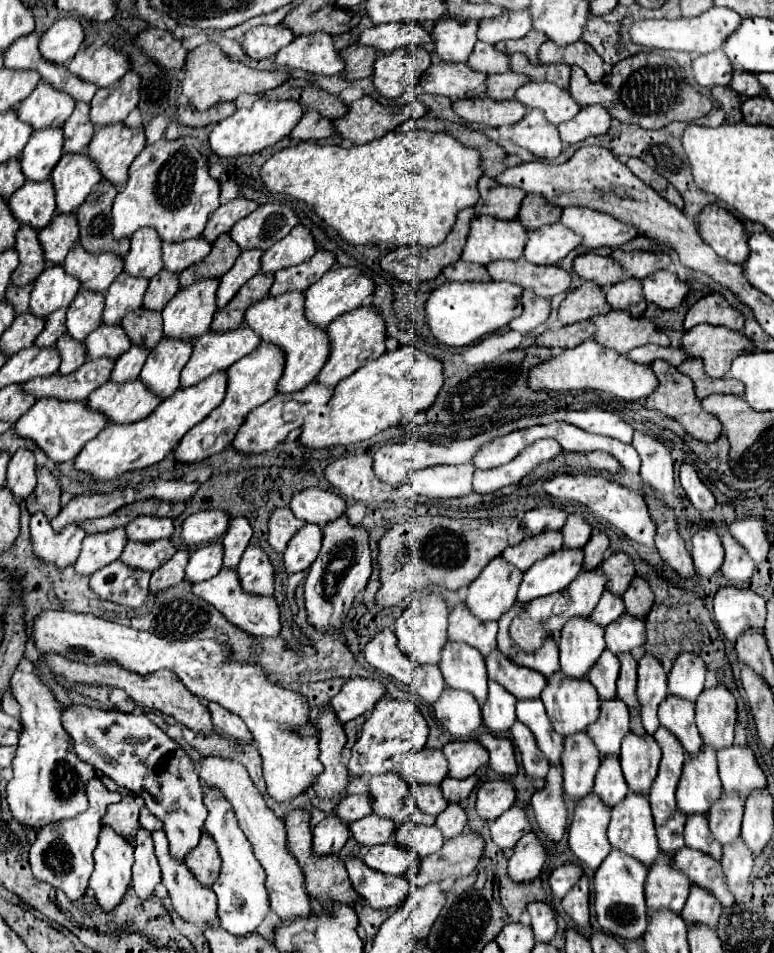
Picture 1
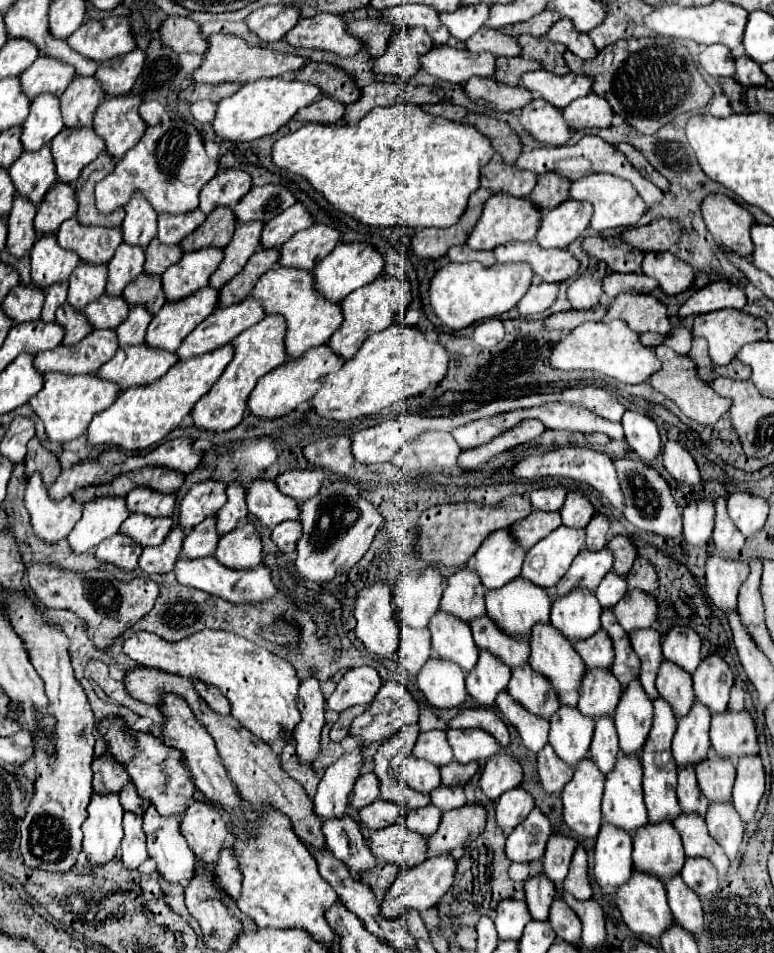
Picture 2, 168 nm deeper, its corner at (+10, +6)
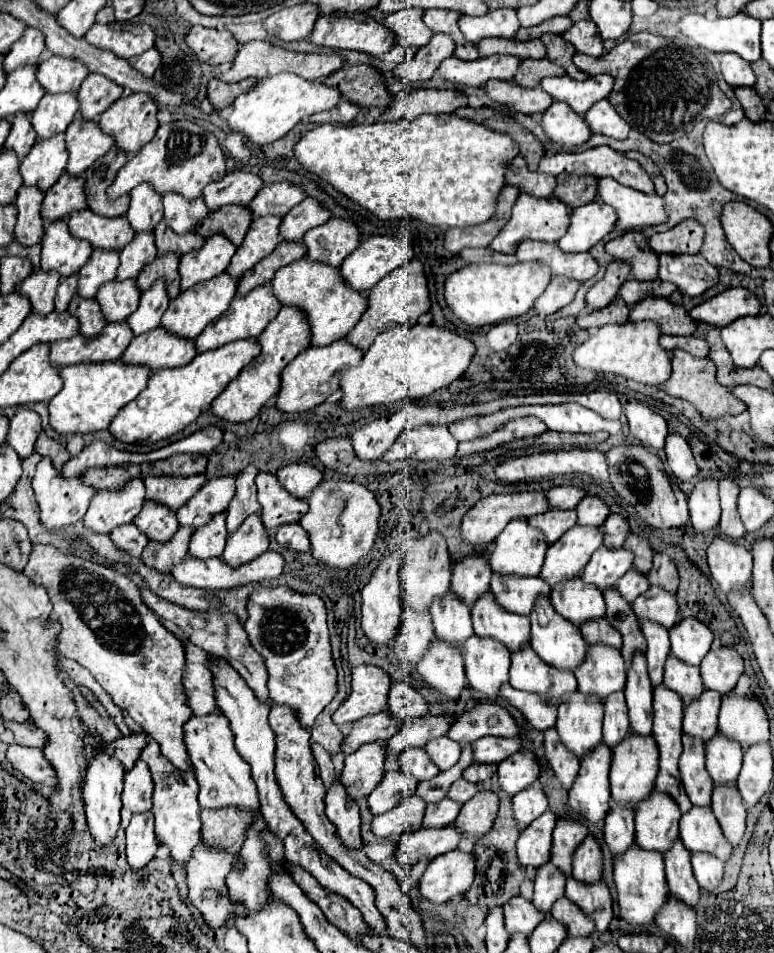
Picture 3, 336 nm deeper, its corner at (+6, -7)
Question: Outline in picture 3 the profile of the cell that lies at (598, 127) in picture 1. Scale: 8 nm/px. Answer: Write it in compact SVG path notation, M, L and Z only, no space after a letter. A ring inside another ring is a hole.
M603 99L599 103L595 103L587 115L585 121L589 123L593 133L601 133L607 137L615 137L615 139L627 139L631 127L621 119L621 115L617 115L617 111L613 109L613 105Z

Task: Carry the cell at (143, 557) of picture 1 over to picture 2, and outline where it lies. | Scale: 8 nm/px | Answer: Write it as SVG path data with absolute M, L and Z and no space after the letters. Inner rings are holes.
M131 514L121 524L119 532L139 542L141 548L147 548L161 544L169 534L169 530L171 530L171 518L151 518L143 514Z

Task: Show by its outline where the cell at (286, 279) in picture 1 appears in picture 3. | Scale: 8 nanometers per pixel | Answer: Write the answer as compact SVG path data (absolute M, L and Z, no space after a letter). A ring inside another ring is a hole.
M333 217L321 227L307 231L303 243L307 245L307 259L329 265L341 265L343 259L359 247L359 227L347 219Z

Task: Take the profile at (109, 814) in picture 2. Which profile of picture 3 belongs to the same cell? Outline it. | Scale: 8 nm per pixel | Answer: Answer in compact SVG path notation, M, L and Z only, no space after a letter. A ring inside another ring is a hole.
M91 731L85 733L93 743L93 751L95 755L89 759L89 767L85 771L85 787L83 787L83 801L85 801L85 815L87 815L87 823L89 823L89 831L93 835L93 839L99 845L107 845L115 839L115 833L119 829L121 817L121 791L123 791L123 773L125 769L121 767L121 763L117 763L115 757L111 757L109 753L103 753L103 745L99 735L93 735Z

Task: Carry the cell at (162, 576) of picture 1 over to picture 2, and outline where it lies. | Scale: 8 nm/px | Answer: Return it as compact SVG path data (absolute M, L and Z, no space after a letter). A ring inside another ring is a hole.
M173 528L167 534L163 544L145 548L143 554L139 556L139 568L145 574L165 574L165 572L171 572L175 562L177 562L177 556L181 554L183 536L185 534L183 534L181 528Z

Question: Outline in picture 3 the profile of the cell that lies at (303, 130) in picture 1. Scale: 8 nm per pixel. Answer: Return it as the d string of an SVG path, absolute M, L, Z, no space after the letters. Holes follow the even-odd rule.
M343 99L337 107L333 107L329 111L321 111L317 115L311 115L309 121L311 123L341 123L343 121L347 125L355 119L357 111L359 111L359 107L355 103L349 103L347 99Z

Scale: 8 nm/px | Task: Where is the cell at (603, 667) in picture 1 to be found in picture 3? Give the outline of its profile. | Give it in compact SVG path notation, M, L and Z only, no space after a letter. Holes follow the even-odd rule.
M605 617L593 619L593 623L583 623L581 633L587 643L605 643L611 647L621 647L621 633L615 627L609 627L609 621Z

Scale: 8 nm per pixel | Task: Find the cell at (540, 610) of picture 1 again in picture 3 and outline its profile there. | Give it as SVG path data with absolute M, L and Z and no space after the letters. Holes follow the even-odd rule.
M599 547L593 553L591 561L587 563L581 579L585 579L585 583L593 583L601 591L605 591L607 587L613 587L617 583L617 579L621 579L631 567L633 567L633 553L629 549Z

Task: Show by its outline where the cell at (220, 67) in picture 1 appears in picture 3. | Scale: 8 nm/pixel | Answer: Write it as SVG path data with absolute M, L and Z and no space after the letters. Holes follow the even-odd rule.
M251 41L251 43L245 43L241 47L241 51L237 53L237 59L233 61L233 67L227 71L227 73L221 73L219 79L223 81L229 81L229 83L237 83L245 77L255 77L255 79L263 79L263 77L271 77L275 73L295 73L303 79L311 79L311 81L319 81L321 77L327 77L335 71L339 71L341 67L345 65L345 59L341 55L325 55L325 53L295 53L295 51L287 51L283 47L277 47L277 45L271 45L267 41Z

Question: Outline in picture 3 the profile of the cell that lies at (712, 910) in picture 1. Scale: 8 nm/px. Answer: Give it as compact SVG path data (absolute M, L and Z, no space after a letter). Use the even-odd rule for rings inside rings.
M701 851L697 855L691 855L691 863L695 879L701 889L715 889L719 885L725 865L721 863L721 859L717 859L715 855L705 855L705 851Z

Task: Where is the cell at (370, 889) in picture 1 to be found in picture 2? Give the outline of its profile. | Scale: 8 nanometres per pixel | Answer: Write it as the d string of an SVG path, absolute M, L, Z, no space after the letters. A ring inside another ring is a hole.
M349 816L323 822L323 834L327 848L349 868L353 876L371 872L377 866L375 856L369 852L369 846L359 832L359 824Z

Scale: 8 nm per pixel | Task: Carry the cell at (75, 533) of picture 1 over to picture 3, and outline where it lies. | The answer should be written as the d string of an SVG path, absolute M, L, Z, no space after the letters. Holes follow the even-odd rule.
M43 457L37 463L37 471L33 475L33 489L35 489L35 497L39 501L39 507L41 507L41 521L51 531L59 531L59 529L67 527L69 523L79 521L85 515L85 511L89 507L89 499L95 493L95 489L91 485L85 485L81 481L81 477L65 477L63 473L59 473L55 469L53 461L49 461L47 457Z

